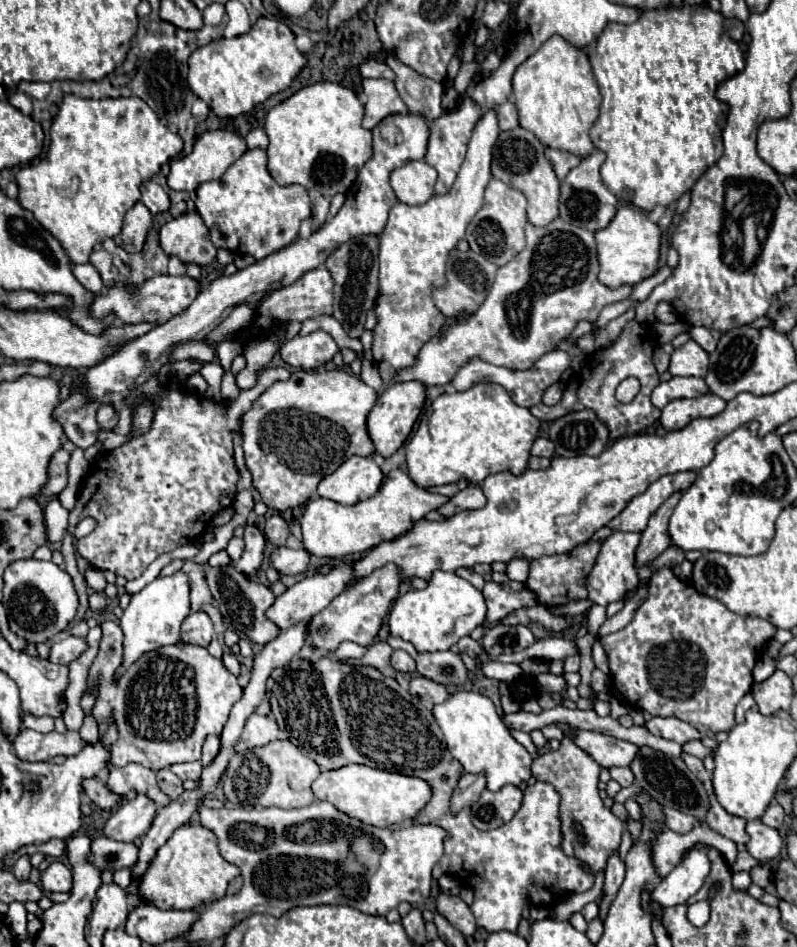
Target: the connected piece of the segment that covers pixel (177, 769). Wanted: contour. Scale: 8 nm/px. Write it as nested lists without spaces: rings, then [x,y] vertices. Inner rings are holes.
[[[200,761],[172,765],[170,769],[172,769],[180,779],[200,779],[200,773],[202,773],[202,765],[200,765]]]

